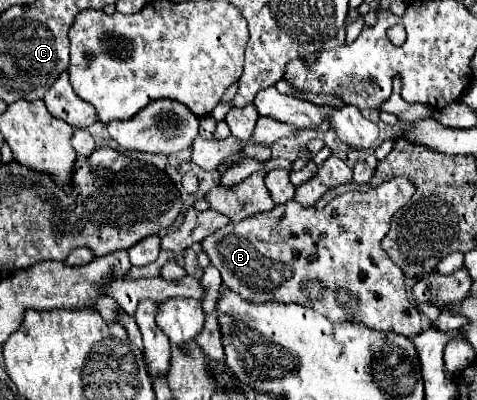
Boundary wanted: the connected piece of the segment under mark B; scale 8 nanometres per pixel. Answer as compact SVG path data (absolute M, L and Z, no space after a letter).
M394 176L376 188L340 194L330 200L324 210L316 210L314 206L304 208L296 200L288 200L270 212L258 212L256 216L248 216L248 220L240 220L216 230L202 240L202 248L212 266L220 270L224 286L238 292L250 302L262 304L280 300L284 304L304 304L324 314L332 322L360 320L370 328L394 330L412 338L420 332L422 326L420 312L410 304L406 296L404 272L392 264L392 260L388 260L388 254L380 248L380 242L388 234L396 210L408 204L414 192L416 186L408 176Z

